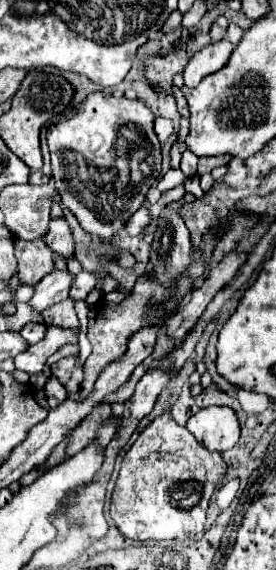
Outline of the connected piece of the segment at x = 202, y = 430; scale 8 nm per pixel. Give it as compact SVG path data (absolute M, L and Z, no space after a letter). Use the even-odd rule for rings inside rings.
M230 407L200 409L188 419L186 429L190 429L198 443L202 443L208 451L218 453L232 449L240 437L240 425Z

